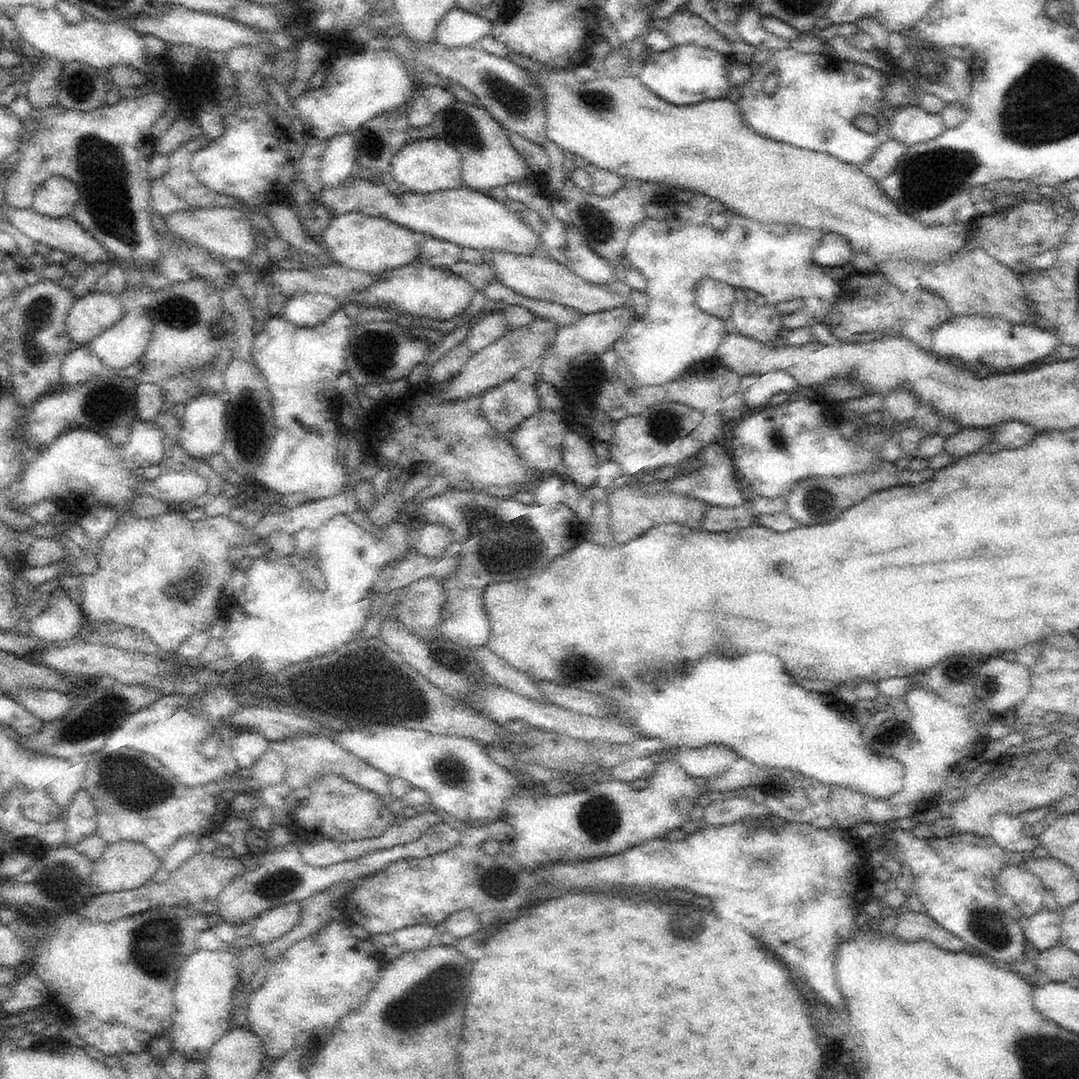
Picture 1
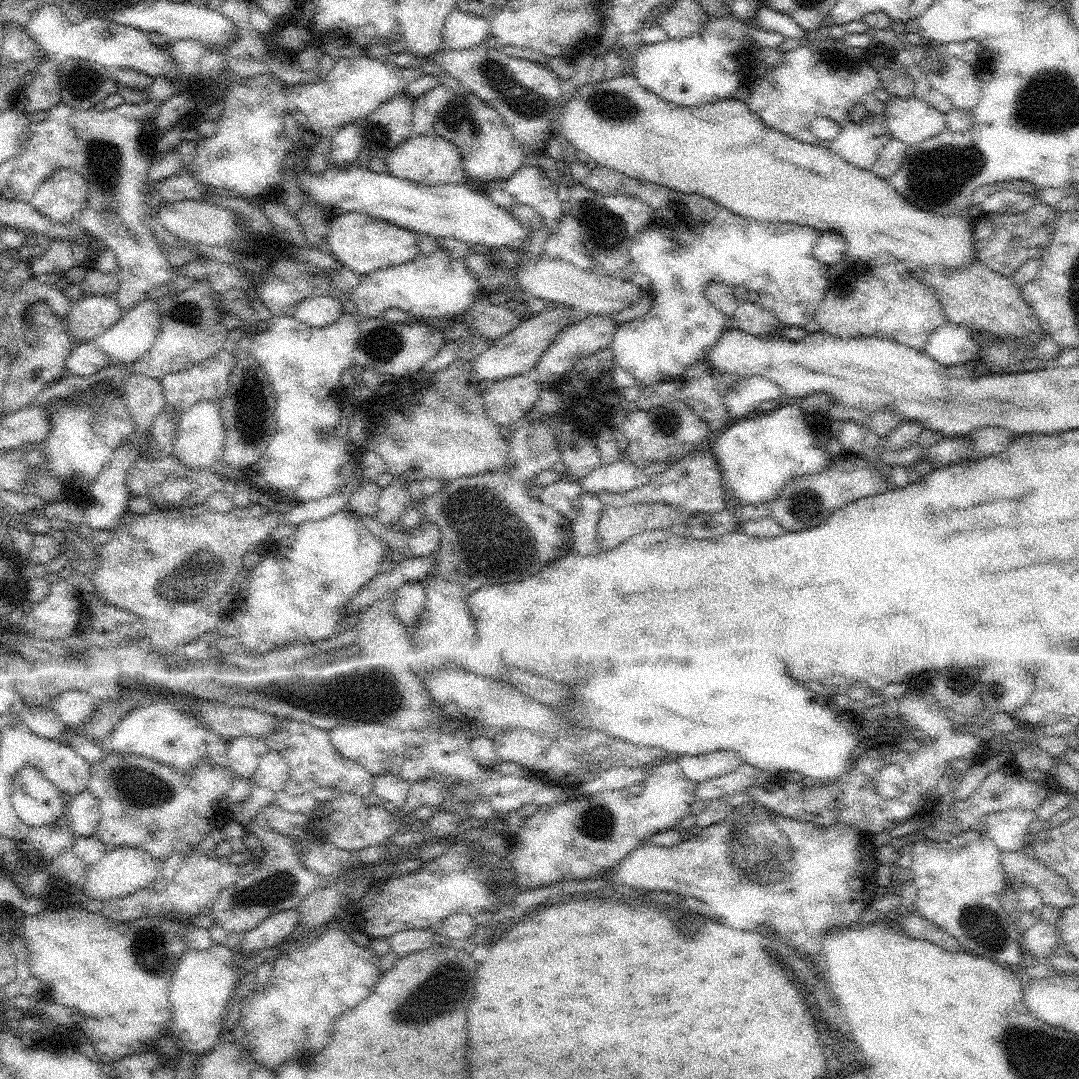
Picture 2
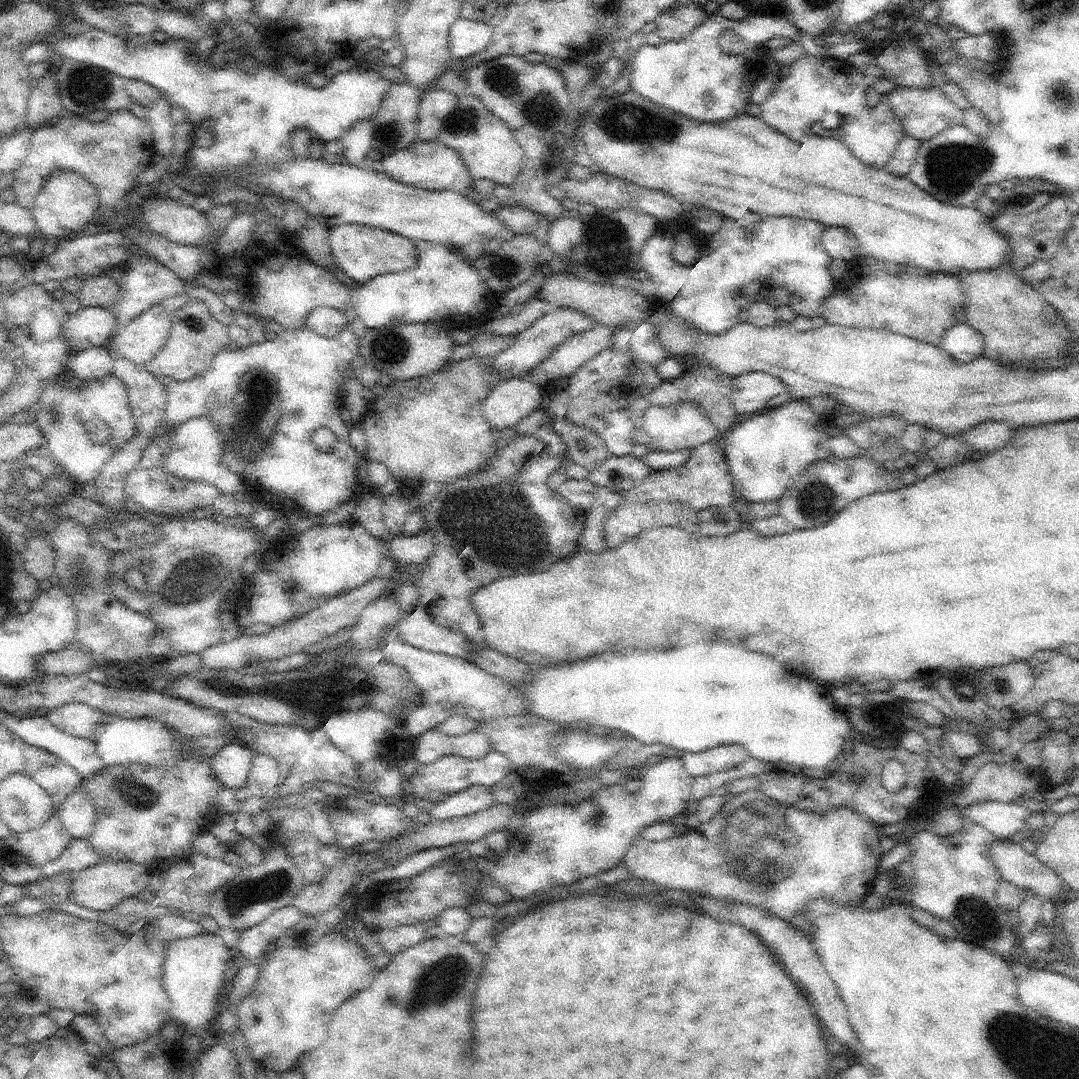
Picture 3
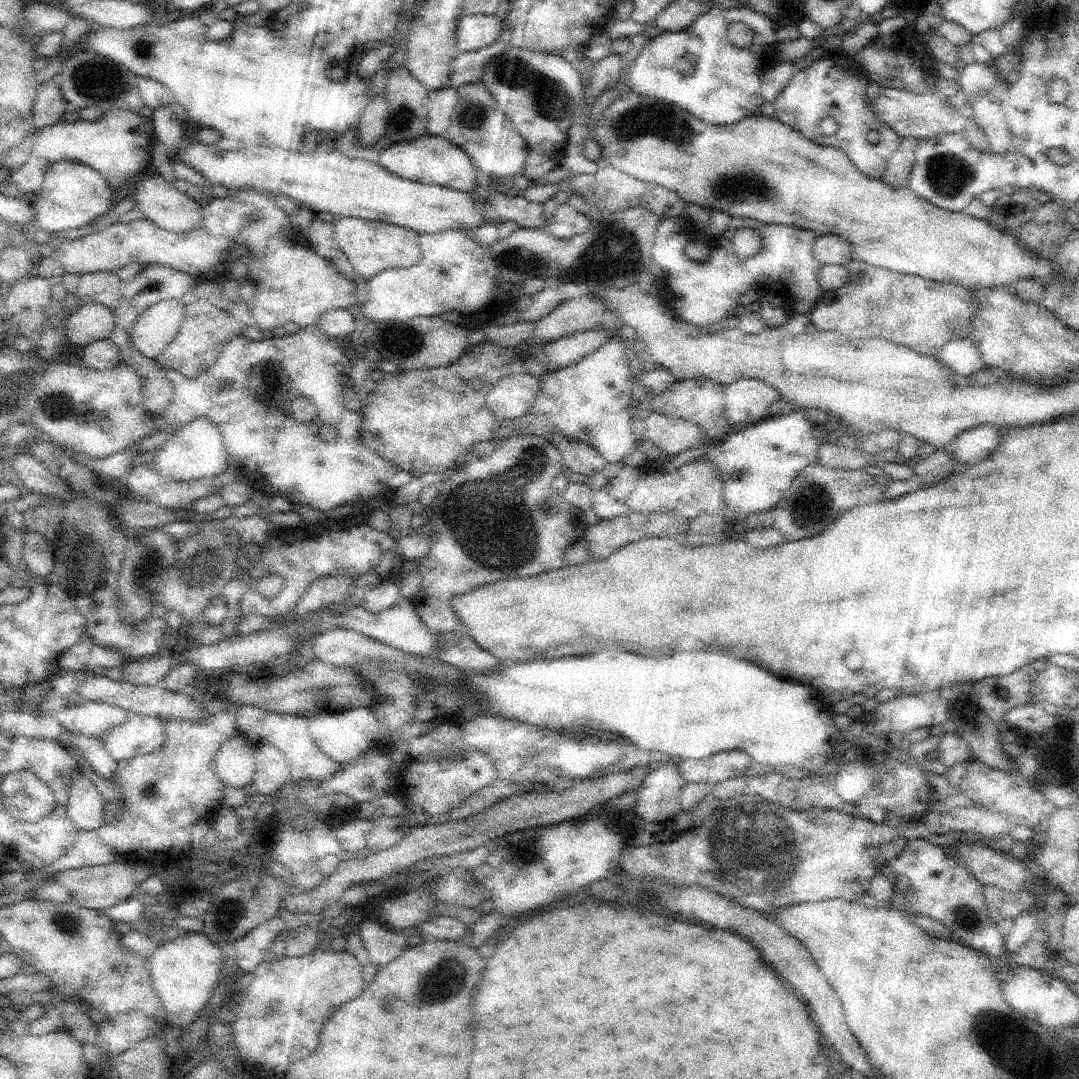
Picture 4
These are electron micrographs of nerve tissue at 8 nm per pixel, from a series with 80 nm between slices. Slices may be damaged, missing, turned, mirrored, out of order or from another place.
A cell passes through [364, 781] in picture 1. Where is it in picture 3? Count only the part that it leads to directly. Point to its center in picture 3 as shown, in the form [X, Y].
[315, 759]

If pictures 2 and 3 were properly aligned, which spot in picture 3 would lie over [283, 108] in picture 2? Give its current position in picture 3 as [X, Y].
[284, 114]

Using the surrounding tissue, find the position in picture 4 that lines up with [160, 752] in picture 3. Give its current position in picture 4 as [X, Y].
[165, 746]

